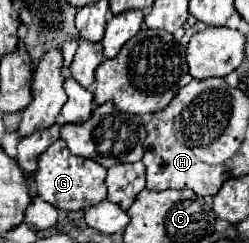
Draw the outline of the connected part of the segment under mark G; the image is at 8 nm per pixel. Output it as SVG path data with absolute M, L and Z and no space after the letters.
M60 138L56 140L48 150L44 150L38 158L38 168L34 172L34 180L38 184L38 196L46 202L50 202L52 206L60 208L60 210L86 210L98 202L102 202L106 198L106 184L104 184L104 178L106 178L106 168L102 168L100 164L96 164L94 160L88 160L88 158L82 158L82 156L74 156L68 148L66 148L66 142Z

